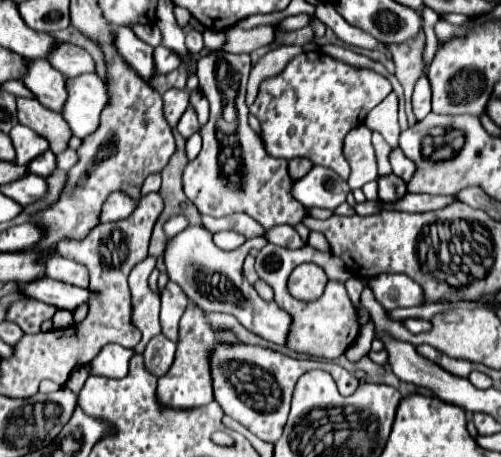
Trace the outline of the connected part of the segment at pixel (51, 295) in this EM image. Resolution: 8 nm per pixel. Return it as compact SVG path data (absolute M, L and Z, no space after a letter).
M40 278L36 282L30 282L26 286L22 286L22 292L28 298L52 304L56 308L64 308L64 310L76 310L80 304L88 304L92 292L88 288L78 288L78 286L70 286L52 278Z

